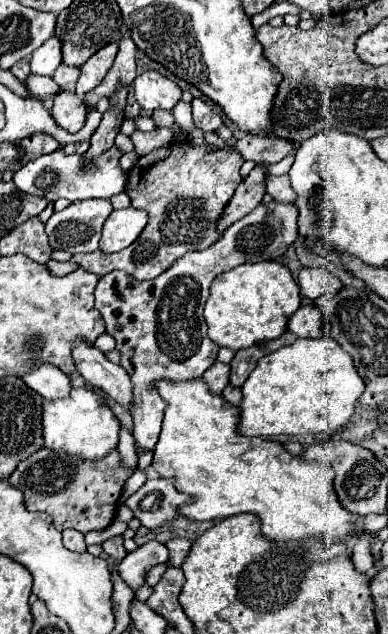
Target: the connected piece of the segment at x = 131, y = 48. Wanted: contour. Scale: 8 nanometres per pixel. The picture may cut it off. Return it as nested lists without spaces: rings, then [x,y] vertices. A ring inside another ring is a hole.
[[[122,36],[119,41],[119,50],[114,60],[114,66],[108,70],[102,84],[96,86],[94,92],[86,94],[86,102],[90,106],[94,106],[94,104],[98,104],[100,98],[104,98],[104,96],[110,98],[116,92],[116,88],[120,88],[122,84],[130,86],[134,82],[134,78],[136,78],[136,62],[134,62],[134,58],[136,58],[136,46],[134,46],[132,38]]]

